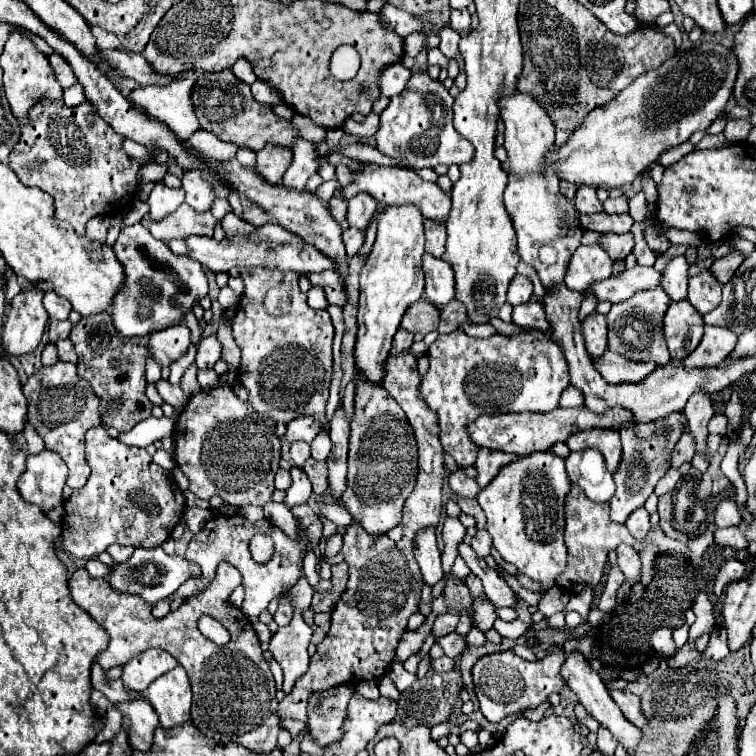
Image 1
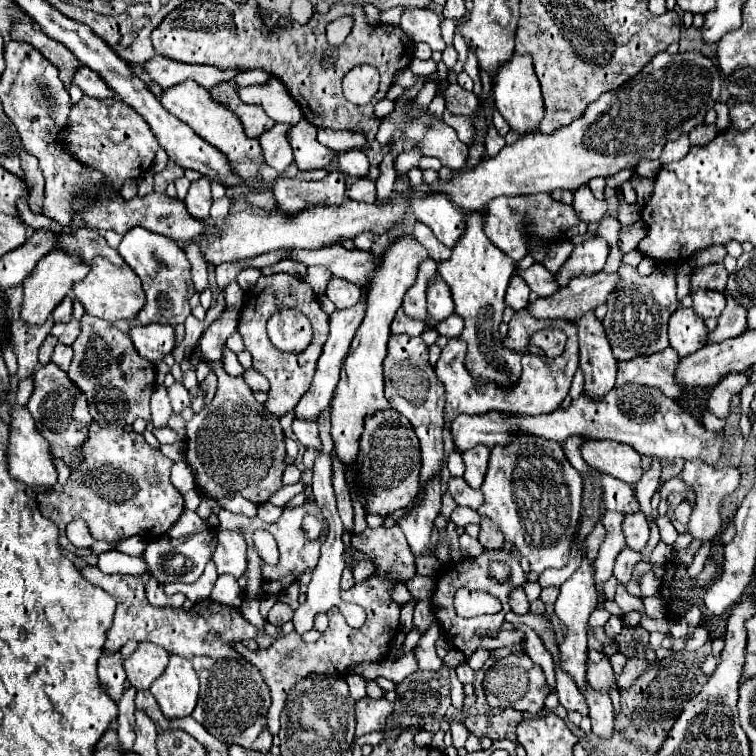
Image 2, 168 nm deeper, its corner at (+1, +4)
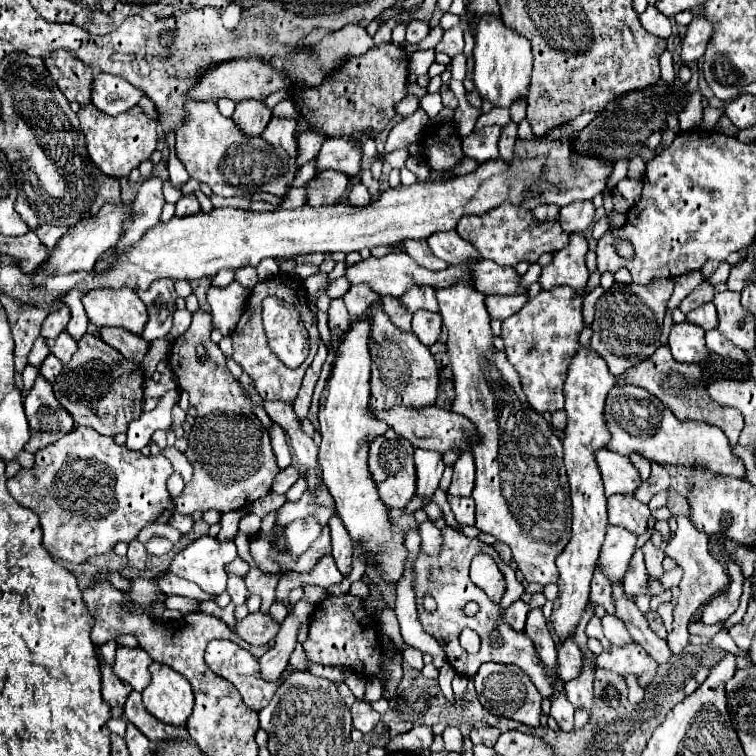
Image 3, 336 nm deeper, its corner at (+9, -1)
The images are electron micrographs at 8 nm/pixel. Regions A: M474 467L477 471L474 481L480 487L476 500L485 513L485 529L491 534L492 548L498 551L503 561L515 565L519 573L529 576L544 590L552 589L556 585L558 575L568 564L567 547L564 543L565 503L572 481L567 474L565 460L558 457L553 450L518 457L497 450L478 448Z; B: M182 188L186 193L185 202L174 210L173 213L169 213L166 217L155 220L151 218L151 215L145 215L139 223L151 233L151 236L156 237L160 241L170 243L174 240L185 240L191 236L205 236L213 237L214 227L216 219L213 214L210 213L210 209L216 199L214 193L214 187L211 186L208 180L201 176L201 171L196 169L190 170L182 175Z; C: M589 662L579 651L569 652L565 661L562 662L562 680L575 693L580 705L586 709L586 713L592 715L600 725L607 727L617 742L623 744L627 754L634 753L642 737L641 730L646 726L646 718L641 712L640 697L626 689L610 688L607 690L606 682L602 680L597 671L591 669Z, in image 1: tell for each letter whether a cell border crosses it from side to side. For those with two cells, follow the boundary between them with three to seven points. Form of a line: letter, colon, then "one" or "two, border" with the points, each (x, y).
A: two, border (519, 458), (504, 464), (496, 475), (480, 488)
B: two, border (185, 202), (198, 212), (209, 212)
C: two, border (608, 690), (608, 695), (621, 714), (640, 730)

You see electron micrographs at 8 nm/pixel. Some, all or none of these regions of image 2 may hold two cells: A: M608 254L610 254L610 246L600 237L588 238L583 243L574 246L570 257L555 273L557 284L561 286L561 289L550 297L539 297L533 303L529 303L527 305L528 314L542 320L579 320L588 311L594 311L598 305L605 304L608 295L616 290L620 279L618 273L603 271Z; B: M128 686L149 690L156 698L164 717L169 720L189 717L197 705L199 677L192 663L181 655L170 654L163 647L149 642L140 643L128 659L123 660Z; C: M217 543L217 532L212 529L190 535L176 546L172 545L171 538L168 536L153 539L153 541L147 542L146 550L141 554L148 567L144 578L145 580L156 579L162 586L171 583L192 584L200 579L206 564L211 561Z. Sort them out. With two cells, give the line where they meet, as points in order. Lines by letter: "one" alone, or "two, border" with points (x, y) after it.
A: two, border (602, 271), (574, 276), (561, 286)
B: two, border (171, 654), (164, 670), (149, 685), (149, 689)
C: one

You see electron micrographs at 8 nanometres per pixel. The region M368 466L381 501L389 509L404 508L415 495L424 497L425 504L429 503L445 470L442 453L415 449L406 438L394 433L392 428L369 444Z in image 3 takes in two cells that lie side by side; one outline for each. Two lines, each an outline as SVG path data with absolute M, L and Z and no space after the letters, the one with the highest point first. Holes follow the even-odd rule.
M389 428L386 434L374 438L369 444L369 470L376 482L381 501L389 509L404 508L416 495L417 473L413 456L414 450L412 444L400 434L394 433L392 428Z
M415 449L414 462L417 473L416 495L424 497L425 504L431 501L433 492L438 488L440 478L445 470L443 454L436 451Z

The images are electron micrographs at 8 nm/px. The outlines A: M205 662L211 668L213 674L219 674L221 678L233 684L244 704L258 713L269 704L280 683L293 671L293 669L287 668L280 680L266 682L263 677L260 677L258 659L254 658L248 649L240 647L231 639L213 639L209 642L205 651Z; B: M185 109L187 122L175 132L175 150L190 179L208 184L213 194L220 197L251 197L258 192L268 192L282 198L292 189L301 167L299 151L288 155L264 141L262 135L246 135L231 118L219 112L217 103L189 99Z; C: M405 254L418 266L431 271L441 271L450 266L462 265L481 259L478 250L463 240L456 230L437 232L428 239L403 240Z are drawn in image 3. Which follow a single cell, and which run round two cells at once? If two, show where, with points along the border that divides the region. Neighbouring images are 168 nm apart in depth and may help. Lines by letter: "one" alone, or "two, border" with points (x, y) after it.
A: one
B: one
C: two, border (427, 239), (427, 244), (431, 251), (449, 264)

